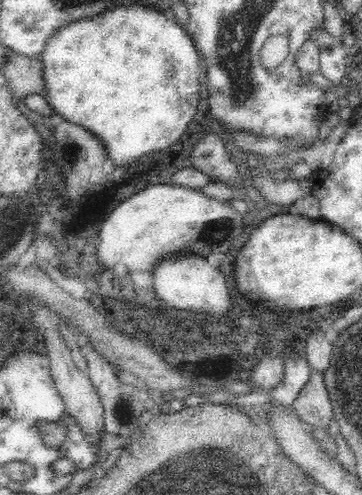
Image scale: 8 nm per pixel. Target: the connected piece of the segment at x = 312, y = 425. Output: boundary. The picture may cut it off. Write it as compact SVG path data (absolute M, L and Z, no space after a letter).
M311 370L308 382L293 400L291 408L310 429L317 431L328 429L334 418L322 373Z

